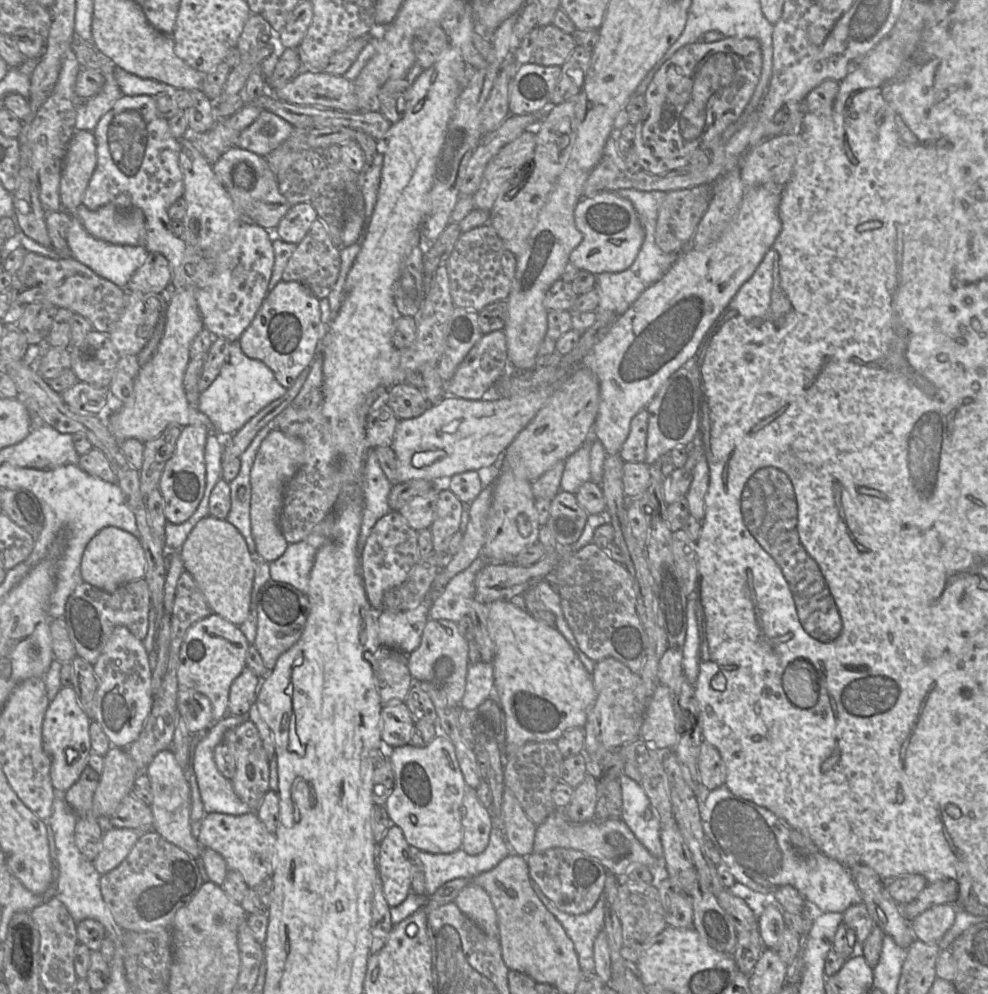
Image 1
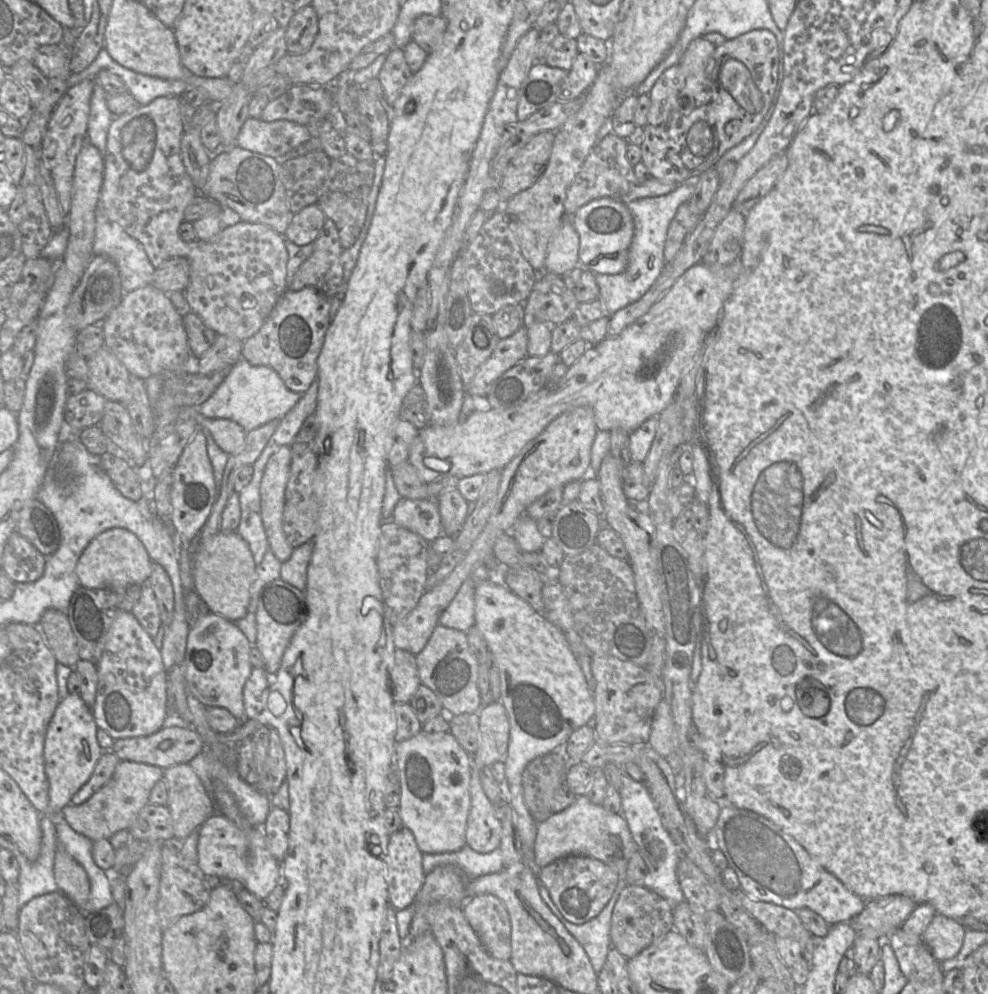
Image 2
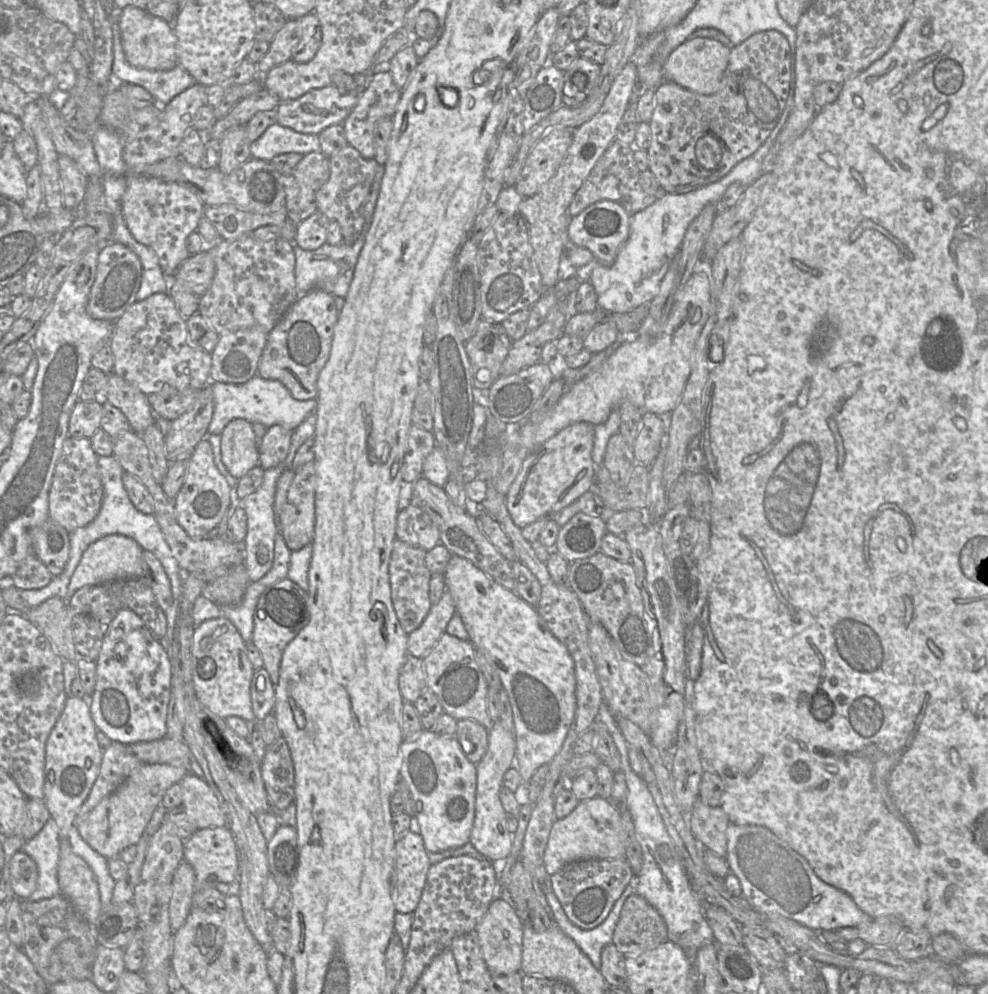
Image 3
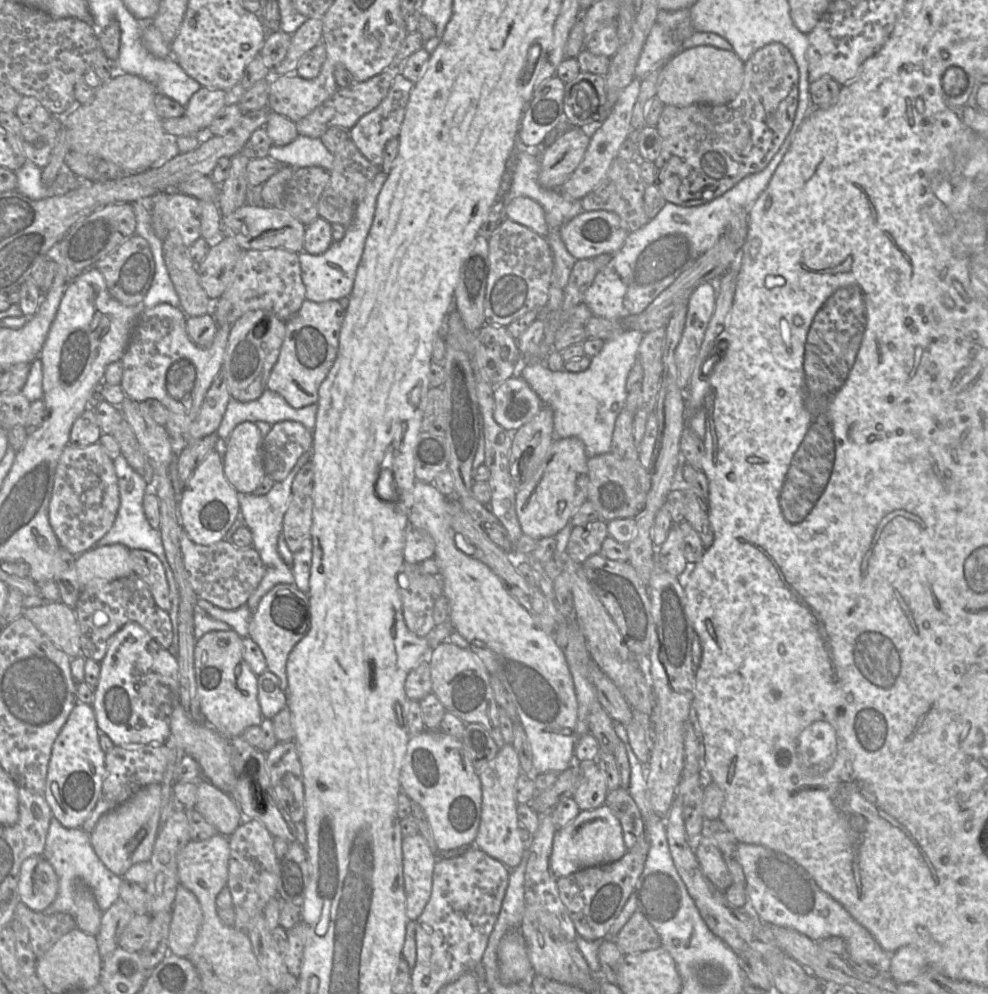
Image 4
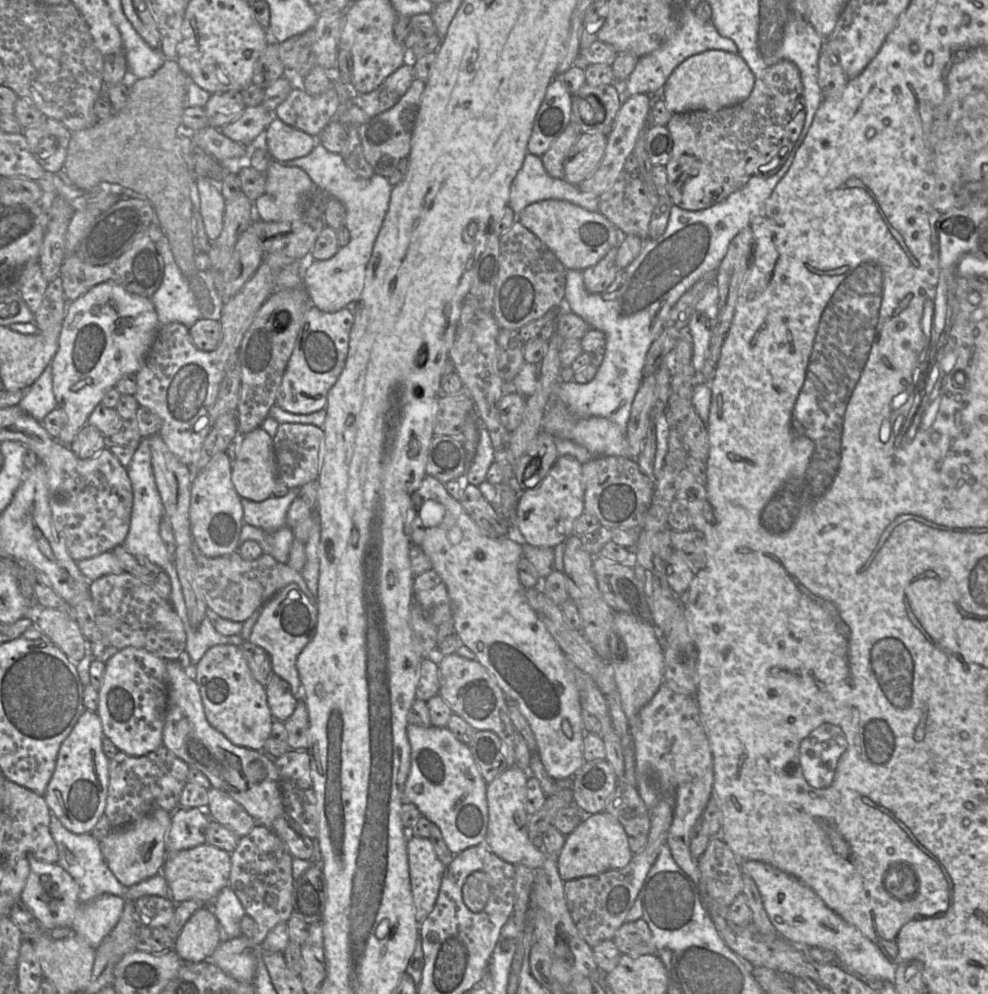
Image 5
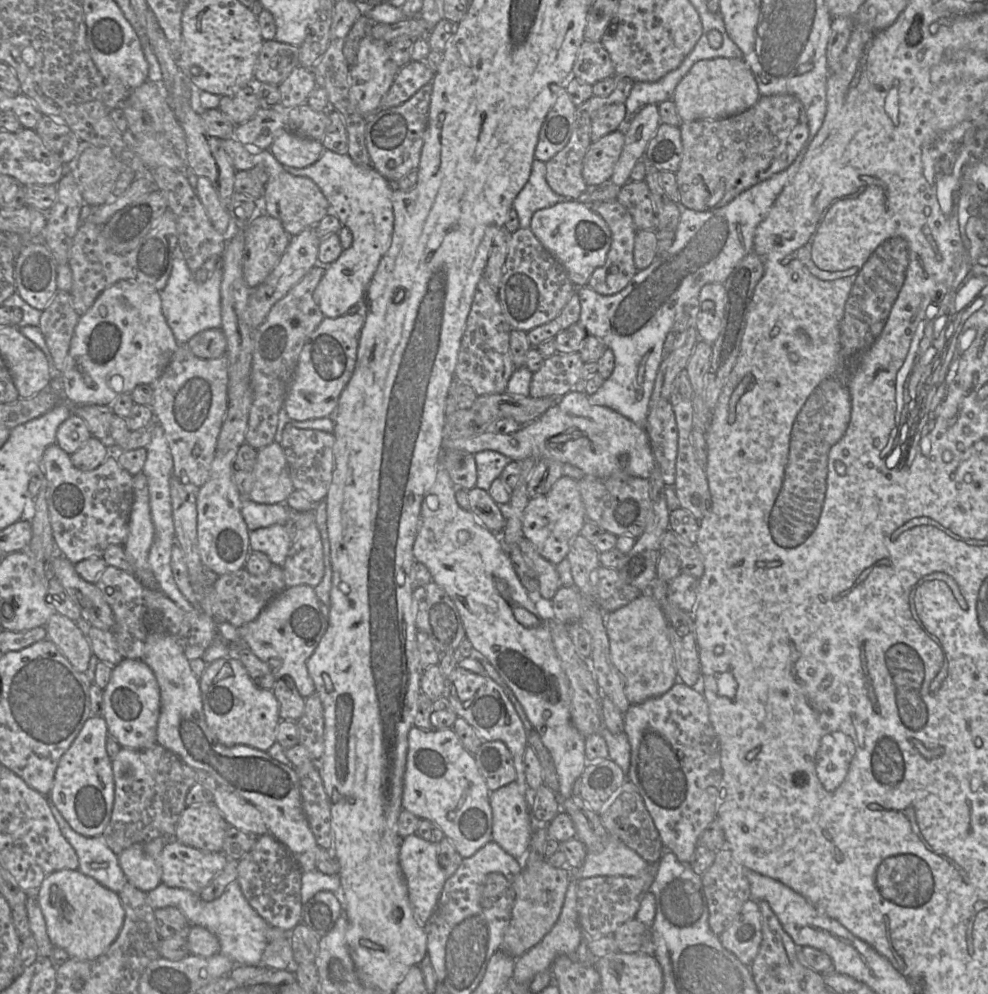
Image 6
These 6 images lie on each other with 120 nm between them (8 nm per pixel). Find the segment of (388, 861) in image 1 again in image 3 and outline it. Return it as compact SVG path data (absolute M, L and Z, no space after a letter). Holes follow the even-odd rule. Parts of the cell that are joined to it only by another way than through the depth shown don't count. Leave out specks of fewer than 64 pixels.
M419 833L398 836L392 875L392 897L396 912L413 913L417 908L431 863Z

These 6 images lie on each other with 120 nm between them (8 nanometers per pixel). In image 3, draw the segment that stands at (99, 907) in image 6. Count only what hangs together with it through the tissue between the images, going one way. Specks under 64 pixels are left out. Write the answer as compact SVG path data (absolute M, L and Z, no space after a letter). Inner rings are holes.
M16 852L9 864L10 884L14 895L27 900L36 888L38 870L36 863L24 852Z

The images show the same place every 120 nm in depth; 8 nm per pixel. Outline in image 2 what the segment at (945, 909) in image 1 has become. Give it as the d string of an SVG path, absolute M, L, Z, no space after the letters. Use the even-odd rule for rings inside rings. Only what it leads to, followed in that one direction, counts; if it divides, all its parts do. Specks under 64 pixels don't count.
M936 913L921 938L932 956L941 963L959 953L965 930L955 920Z

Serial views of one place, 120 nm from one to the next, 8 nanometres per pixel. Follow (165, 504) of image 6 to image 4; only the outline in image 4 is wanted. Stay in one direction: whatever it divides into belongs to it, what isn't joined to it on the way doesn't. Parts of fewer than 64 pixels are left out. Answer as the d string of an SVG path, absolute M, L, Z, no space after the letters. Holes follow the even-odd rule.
M120 455L113 460L115 473L117 476L118 490L119 490L119 508L116 514L116 518L110 530L100 538L95 546L104 546L109 544L119 543L126 546L128 549L142 549L147 550L155 554L165 570L166 578L169 585L169 594L171 601L171 608L168 611L171 624L173 639L168 651L176 658L178 652L178 606L179 606L179 591L176 585L176 581L172 572L172 569L168 563L165 555L165 551L162 545L161 533L159 529L153 528L143 510L143 497L148 490L151 490L150 485L139 475L135 470L133 470L126 459Z

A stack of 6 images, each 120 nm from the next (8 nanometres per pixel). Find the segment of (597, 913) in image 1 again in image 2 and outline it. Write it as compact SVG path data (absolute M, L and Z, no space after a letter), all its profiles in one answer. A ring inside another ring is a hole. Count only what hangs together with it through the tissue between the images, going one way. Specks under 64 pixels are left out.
M621 878L610 900L596 917L583 924L574 924L563 917L551 899L547 888L542 882L538 881L538 890L543 901L583 947L597 974L599 974L606 962L607 953L612 946L610 940L610 927L615 903L620 893L627 885L628 883L625 879Z

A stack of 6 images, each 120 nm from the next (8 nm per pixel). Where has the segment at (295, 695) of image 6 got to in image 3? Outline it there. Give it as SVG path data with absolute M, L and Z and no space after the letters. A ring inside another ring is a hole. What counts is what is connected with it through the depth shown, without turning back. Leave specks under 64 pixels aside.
M263 667L255 670L250 685L252 709L256 720L264 720L275 707L275 685Z

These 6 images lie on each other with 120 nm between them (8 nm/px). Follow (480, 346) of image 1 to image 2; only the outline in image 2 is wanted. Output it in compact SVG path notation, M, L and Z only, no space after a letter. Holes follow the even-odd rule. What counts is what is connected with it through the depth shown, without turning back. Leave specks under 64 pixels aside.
M525 326L499 340L491 356L478 368L471 383L465 387L467 395L487 396L491 385L508 369L528 357L528 333Z

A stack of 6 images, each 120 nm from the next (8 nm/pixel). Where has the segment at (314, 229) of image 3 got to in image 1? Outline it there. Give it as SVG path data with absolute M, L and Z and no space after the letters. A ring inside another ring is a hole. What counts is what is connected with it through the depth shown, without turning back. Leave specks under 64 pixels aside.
M310 202L298 203L291 206L276 229L281 240L298 244L317 218L317 212Z

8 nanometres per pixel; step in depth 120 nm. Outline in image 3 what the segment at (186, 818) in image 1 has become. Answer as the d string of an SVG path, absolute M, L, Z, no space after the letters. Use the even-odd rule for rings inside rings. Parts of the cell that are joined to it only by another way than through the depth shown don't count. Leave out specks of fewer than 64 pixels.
M190 771L179 782L182 790L182 807L187 816L196 824L196 828L215 828L227 826L227 816L210 786L201 777L197 777Z

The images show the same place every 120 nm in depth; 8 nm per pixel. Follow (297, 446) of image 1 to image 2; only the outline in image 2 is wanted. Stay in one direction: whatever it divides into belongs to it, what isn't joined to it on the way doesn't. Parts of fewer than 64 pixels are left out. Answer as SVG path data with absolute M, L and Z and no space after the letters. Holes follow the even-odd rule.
M284 445L274 453L265 465L260 482L261 518L269 549L282 563L293 551L283 530L285 491L291 469L291 450Z

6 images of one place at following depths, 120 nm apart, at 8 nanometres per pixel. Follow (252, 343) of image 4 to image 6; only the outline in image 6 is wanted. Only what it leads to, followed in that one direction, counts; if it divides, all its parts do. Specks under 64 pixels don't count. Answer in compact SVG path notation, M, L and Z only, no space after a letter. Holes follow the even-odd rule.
M317 264L270 309L264 322L253 332L254 348L250 372L253 392L245 442L256 450L271 444L278 425L278 413L292 382L299 354L310 335L324 319L313 299L326 267Z

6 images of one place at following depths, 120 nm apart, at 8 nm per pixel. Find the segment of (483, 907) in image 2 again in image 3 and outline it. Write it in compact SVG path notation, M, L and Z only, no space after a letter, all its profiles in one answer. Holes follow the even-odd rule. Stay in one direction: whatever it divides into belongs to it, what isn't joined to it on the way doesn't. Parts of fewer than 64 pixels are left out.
M495 897L475 927L485 964L492 976L521 972L523 922L507 897Z

